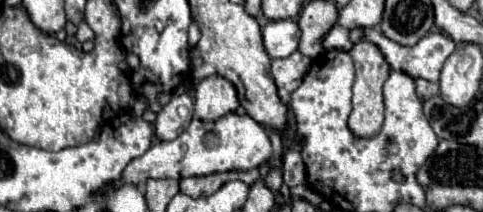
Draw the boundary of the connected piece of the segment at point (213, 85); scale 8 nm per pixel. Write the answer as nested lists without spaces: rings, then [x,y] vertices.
[[[220,75],[202,79],[194,89],[194,115],[200,121],[216,121],[222,115],[236,111],[238,105],[234,85]]]

